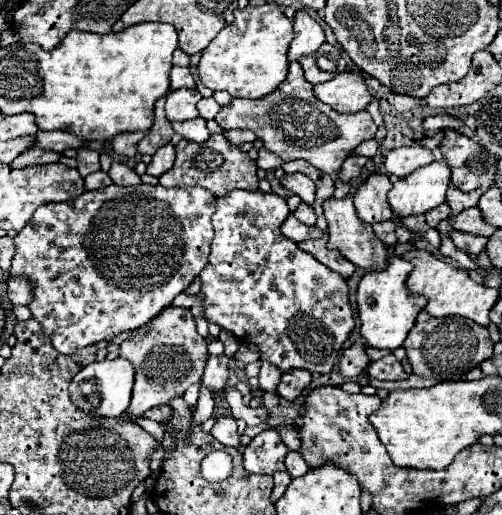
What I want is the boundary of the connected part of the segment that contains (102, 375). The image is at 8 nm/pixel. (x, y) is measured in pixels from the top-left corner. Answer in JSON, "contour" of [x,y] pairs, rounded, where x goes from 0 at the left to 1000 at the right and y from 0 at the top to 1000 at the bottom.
{"contour":[[[233,693],[233,697],[189,701],[189,705],[165,713],[145,732],[137,759],[141,759],[141,775],[149,775],[149,786],[157,786],[165,798],[205,806],[205,810],[237,810],[257,790],[265,740],[269,740],[269,713],[253,697]]]}

